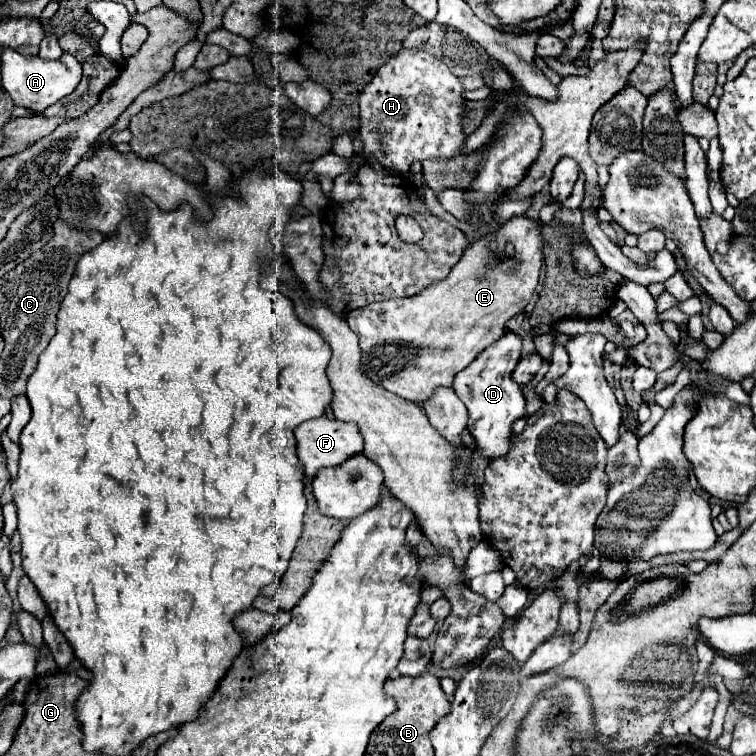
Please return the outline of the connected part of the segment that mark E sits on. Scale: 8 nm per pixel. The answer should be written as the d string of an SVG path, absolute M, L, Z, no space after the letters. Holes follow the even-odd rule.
M513 216L501 224L495 234L477 238L473 244L469 244L445 280L431 284L417 296L373 302L353 310L347 316L347 322L361 342L361 370L375 384L415 404L423 404L435 388L451 386L453 376L471 364L477 352L495 342L505 332L507 320L527 306L539 282L541 266L545 260L543 248L543 222L531 220L527 216ZM491 242L495 242L499 250L491 250ZM505 244L515 244L515 254L509 258L497 258L497 252L505 250Z

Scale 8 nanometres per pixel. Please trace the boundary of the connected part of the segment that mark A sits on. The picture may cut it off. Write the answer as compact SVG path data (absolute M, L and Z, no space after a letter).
M1 48L1 80L15 106L41 114L47 106L75 90L81 80L81 64L71 54L63 54L59 60L41 60L39 56L21 56L13 48Z

